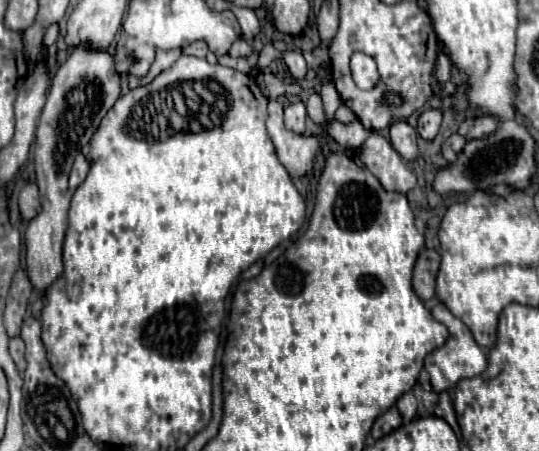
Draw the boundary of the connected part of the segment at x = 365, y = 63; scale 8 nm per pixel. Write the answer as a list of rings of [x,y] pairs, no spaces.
[[[358,51],[353,53],[350,59],[350,69],[353,81],[357,83],[359,89],[373,89],[381,81],[375,61],[364,53]]]

